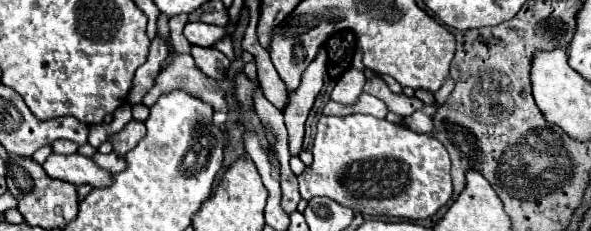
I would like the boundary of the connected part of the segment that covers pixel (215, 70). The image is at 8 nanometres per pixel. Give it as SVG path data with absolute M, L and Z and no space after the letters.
M194 45L192 51L190 51L190 55L194 57L194 61L200 67L200 71L204 71L208 77L212 77L216 81L222 81L226 77L230 61L218 49L214 49L214 47L204 49L204 47L196 47Z

